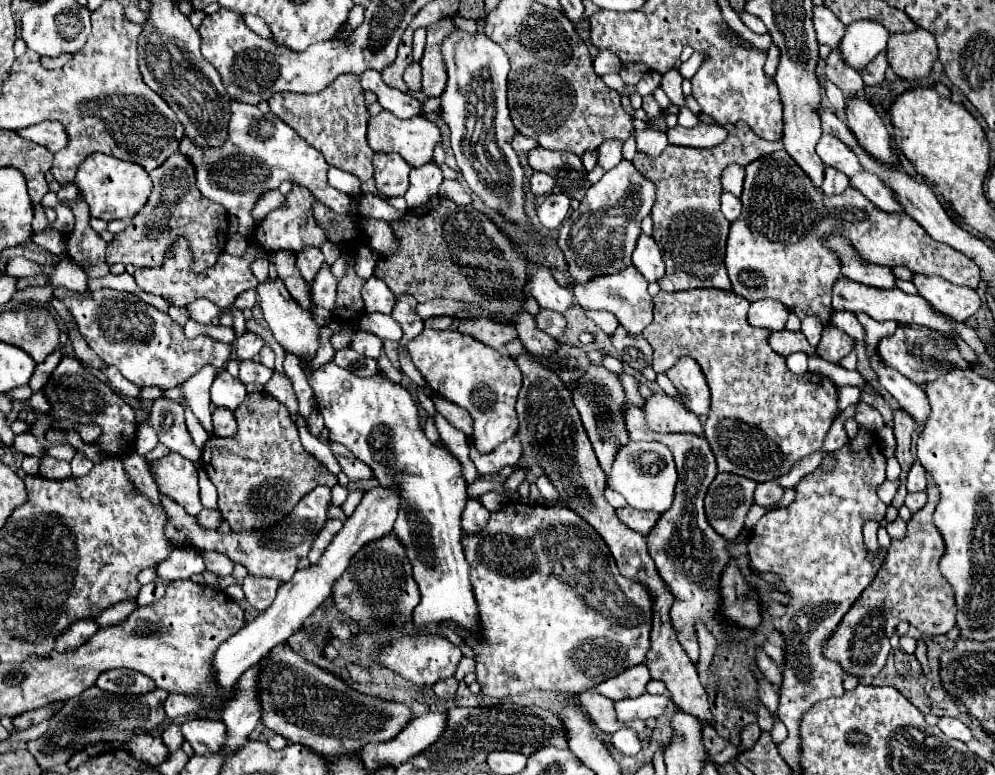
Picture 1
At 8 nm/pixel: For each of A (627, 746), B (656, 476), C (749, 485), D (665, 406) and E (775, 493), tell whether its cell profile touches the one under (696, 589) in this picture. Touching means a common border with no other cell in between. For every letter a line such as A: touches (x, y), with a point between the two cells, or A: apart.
A: apart
B: touches (674, 462)
C: touches (706, 516)
D: touches (665, 432)
E: apart

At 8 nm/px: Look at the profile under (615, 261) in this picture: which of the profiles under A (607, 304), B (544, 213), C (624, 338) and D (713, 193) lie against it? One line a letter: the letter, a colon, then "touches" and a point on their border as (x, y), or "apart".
A: touches (603, 274)
B: touches (561, 224)
C: apart
D: touches (650, 180)

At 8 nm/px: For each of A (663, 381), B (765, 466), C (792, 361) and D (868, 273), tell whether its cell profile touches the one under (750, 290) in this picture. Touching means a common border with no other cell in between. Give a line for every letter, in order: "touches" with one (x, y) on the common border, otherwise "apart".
A: apart
B: touches (741, 295)
C: apart
D: touches (854, 250)

